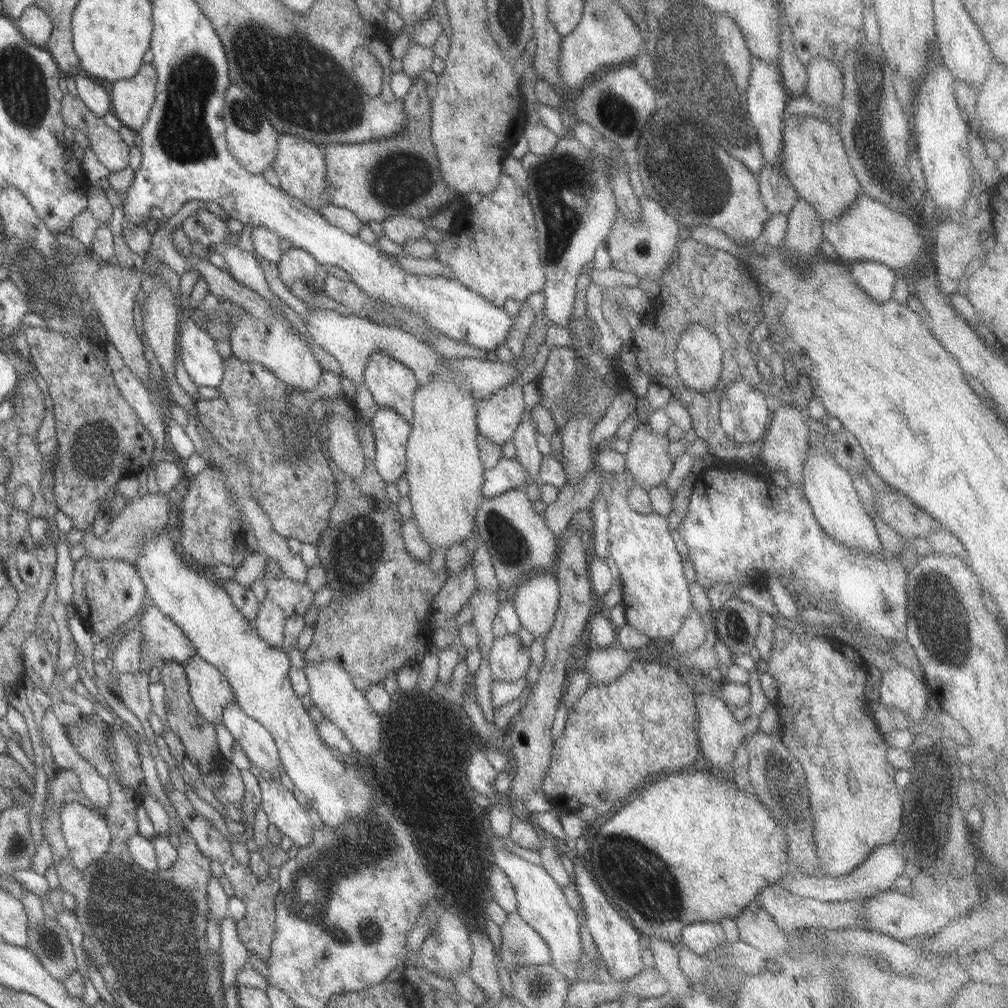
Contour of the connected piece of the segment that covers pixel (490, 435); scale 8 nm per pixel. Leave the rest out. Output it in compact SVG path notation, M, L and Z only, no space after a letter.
M517 378L489 396L476 399L474 421L478 434L497 445L510 440L525 411L522 386L523 383Z

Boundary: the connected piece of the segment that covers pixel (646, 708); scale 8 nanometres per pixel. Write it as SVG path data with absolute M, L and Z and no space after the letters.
M631 662L631 666L627 668L627 672L619 675L615 681L607 685L597 685L597 687L588 687L585 693L579 696L579 699L573 703L570 712L566 716L566 722L563 726L561 735L557 737L557 741L552 741L549 760L538 786L538 791L543 793L555 806L565 804L571 811L576 806L579 808L593 809L596 814L607 812L613 804L617 804L621 798L629 798L639 784L643 784L643 778L650 779L651 786L653 782L657 782L658 775L664 775L666 770L679 770L685 764L691 764L695 758L700 758L698 752L698 738L696 736L696 706L693 700L692 687L687 686L680 680L678 674L679 669L672 664L650 663L650 662Z

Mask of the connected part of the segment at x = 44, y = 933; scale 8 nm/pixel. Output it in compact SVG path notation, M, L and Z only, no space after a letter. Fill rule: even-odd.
M53 919L44 921L31 929L28 924L27 945L24 946L41 963L51 978L63 982L75 970L75 956L68 937Z

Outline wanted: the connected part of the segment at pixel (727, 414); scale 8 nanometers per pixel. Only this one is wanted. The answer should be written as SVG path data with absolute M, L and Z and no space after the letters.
M746 382L725 386L719 403L719 424L737 444L751 444L763 437L770 414L765 399Z

